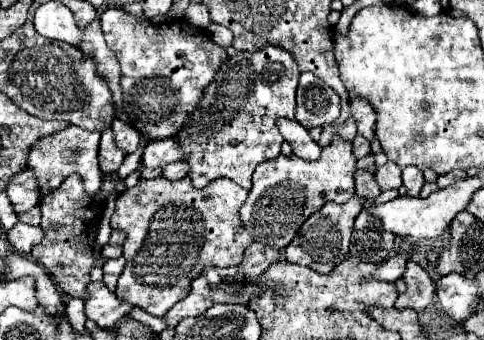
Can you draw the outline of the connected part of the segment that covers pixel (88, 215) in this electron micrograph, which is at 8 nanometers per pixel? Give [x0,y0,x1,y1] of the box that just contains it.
[31,175,107,299]

